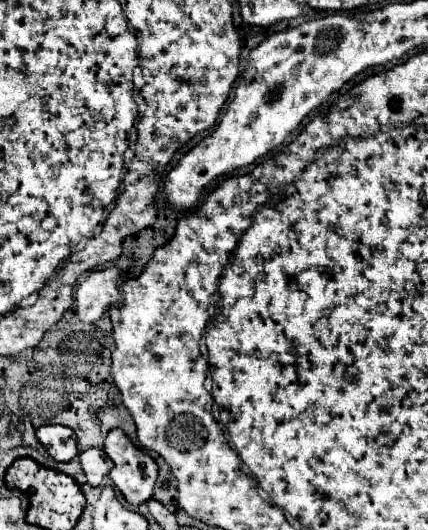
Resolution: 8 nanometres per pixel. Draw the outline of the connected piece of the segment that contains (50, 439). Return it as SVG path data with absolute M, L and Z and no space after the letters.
M44 425L36 431L36 437L46 447L50 457L54 457L54 461L72 461L80 453L76 435L70 427Z

